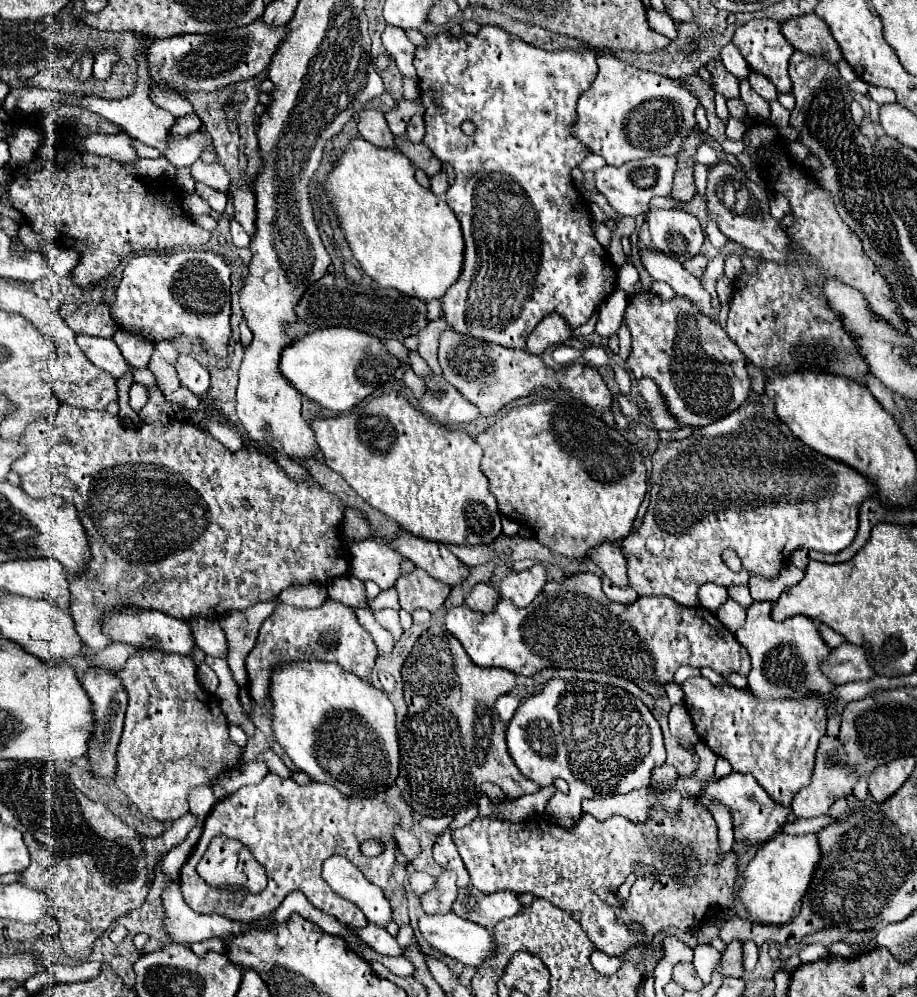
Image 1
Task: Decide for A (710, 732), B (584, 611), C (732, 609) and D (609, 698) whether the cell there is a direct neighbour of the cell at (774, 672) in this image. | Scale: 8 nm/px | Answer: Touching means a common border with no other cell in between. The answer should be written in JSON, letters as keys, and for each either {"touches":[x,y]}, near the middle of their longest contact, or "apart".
{"A":{"touches":[790,699]},"B":{"touches":[746,650]},"C":{"touches":[744,622]},"D":"apart"}

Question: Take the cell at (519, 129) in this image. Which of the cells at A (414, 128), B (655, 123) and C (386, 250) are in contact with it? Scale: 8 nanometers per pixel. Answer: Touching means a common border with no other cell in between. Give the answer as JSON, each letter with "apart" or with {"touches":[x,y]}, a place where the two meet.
{"A":{"touches":[425,128]},"B":{"touches":[576,109]},"C":{"touches":[463,239]}}

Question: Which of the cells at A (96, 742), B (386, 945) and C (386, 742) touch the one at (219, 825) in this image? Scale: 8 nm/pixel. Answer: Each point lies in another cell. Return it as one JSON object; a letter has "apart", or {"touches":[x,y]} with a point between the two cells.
{"A":"apart","B":{"touches":[361,928]},"C":{"touches":[343,793]}}

